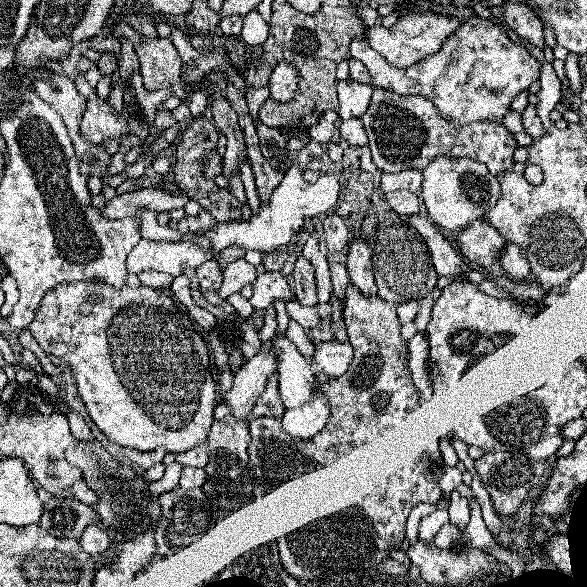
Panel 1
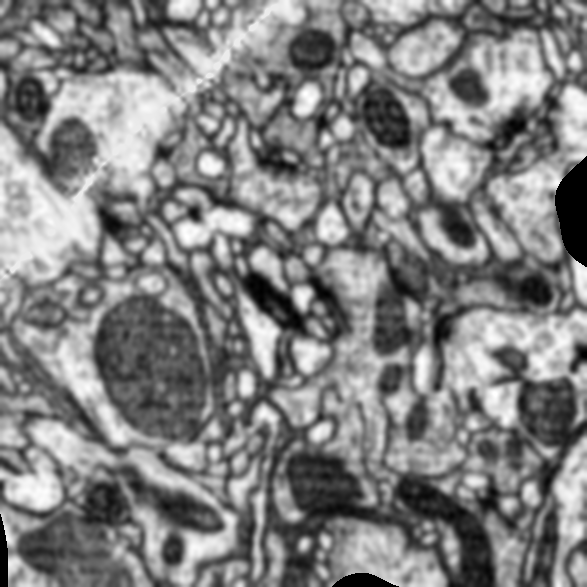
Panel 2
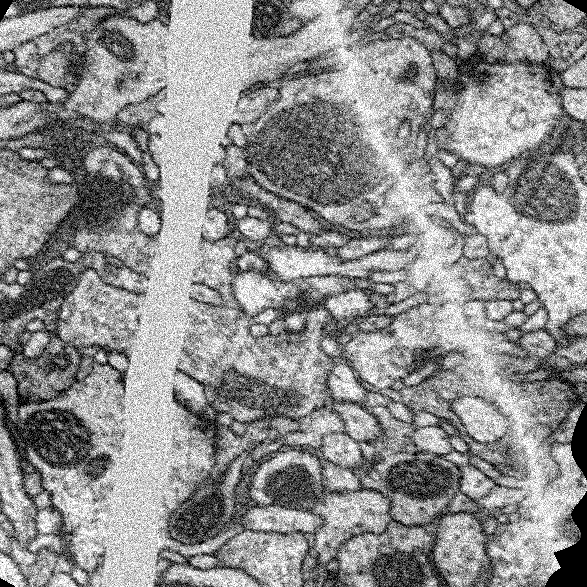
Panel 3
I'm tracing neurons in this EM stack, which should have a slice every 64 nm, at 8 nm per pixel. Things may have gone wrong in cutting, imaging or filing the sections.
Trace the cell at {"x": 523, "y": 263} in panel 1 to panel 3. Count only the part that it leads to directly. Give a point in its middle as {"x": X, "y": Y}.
{"x": 283, "y": 520}

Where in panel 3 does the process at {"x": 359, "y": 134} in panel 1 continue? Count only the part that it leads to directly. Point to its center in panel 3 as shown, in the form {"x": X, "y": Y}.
{"x": 431, "y": 440}

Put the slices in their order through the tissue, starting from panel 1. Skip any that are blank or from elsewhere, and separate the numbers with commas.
1, 2, 3

